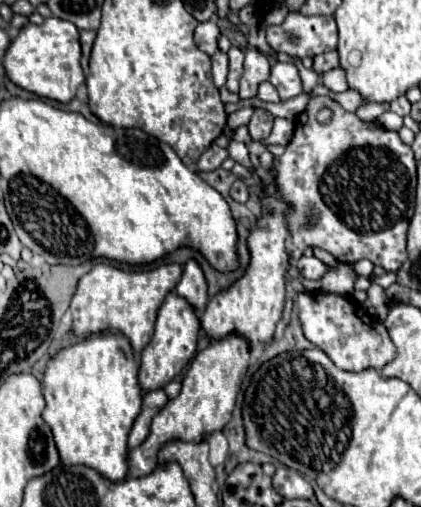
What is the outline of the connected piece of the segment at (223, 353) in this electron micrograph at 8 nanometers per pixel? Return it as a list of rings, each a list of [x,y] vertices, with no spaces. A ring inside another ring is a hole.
[[[228,334],[220,340],[212,340],[204,350],[200,350],[190,368],[186,370],[186,376],[182,380],[182,390],[174,400],[168,400],[168,404],[160,410],[160,414],[154,416],[148,438],[138,446],[128,450],[128,476],[138,478],[146,476],[156,468],[156,452],[164,442],[170,440],[192,440],[200,442],[210,432],[222,430],[234,410],[236,394],[240,390],[242,374],[246,374],[250,360],[250,342],[242,338],[240,334]]]

